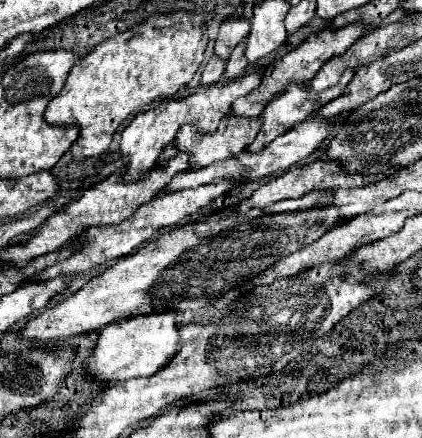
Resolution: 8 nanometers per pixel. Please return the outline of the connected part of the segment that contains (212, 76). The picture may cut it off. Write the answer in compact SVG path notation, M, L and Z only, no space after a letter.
M214 56L214 58L206 64L206 68L204 68L204 72L202 72L202 84L204 84L204 86L216 84L216 82L222 78L224 66L226 66L226 62L220 60L218 56Z

